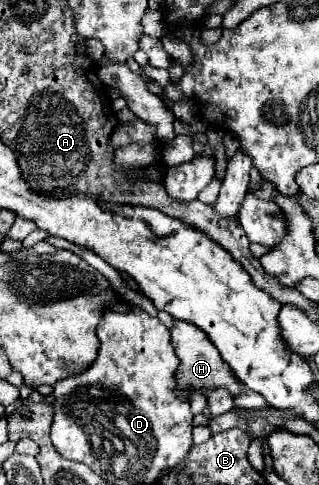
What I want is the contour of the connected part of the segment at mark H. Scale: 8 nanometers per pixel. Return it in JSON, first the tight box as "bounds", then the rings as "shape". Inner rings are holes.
{"bounds":[171,320,241,398],"shape":[[[175,320],[175,326],[171,330],[171,342],[173,342],[177,358],[181,360],[177,370],[177,390],[181,398],[189,398],[191,392],[207,394],[207,390],[215,390],[215,388],[227,388],[233,396],[241,394],[241,382],[235,378],[231,368],[223,362],[217,348],[211,344],[207,334],[203,334],[203,330],[195,328],[189,322]]]}

